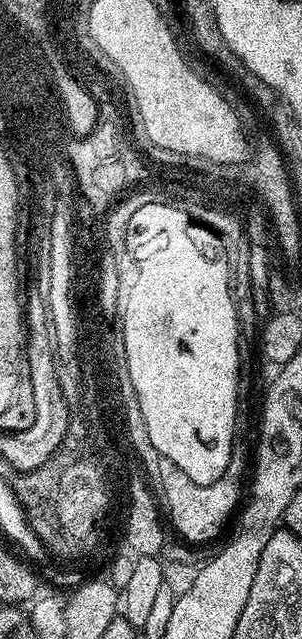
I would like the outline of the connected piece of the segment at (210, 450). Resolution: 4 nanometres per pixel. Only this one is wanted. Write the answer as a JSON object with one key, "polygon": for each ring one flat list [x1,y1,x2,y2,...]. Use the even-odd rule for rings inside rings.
{"polygon":[[147,203,131,216,126,235,126,247,134,276,126,289,122,301,126,361,129,364,130,382,133,384,134,401,140,404,140,417,144,420,144,429,148,432,148,441,157,450,159,456,170,459,174,467,186,471,194,483,209,485,214,483,226,471,232,454,234,440,234,417,236,388,239,379,239,343,240,328,236,322,236,305,232,302,232,282,228,276,228,254,224,251,224,242,207,224,191,219,181,210,162,203]]}

